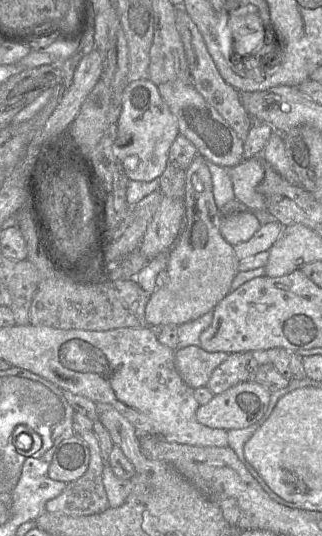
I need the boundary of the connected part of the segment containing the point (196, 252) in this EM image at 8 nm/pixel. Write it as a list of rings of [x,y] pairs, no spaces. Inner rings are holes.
[[[197,154],[185,172],[182,225],[175,243],[167,252],[167,283],[150,294],[145,308],[145,320],[149,327],[181,325],[202,317],[230,292],[231,283],[239,272],[239,260],[234,248],[220,232],[222,215],[214,200],[207,160]]]

